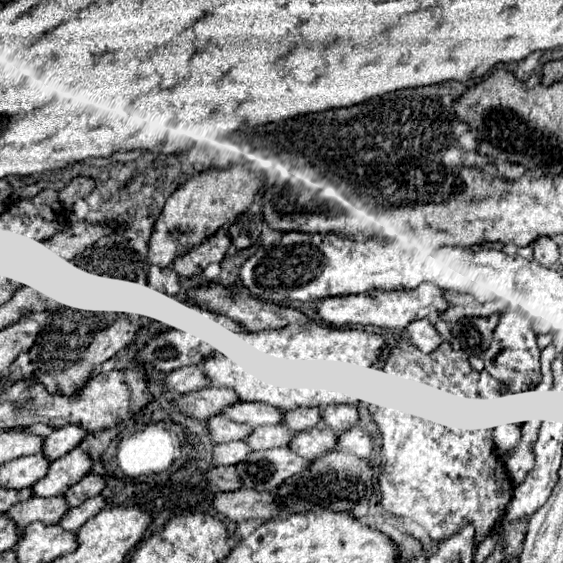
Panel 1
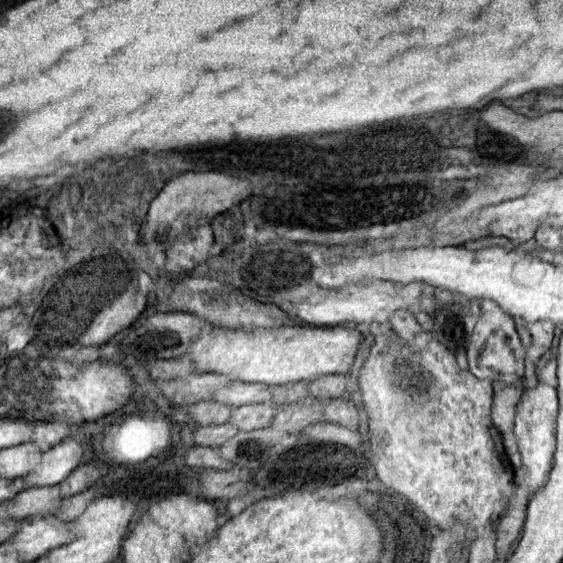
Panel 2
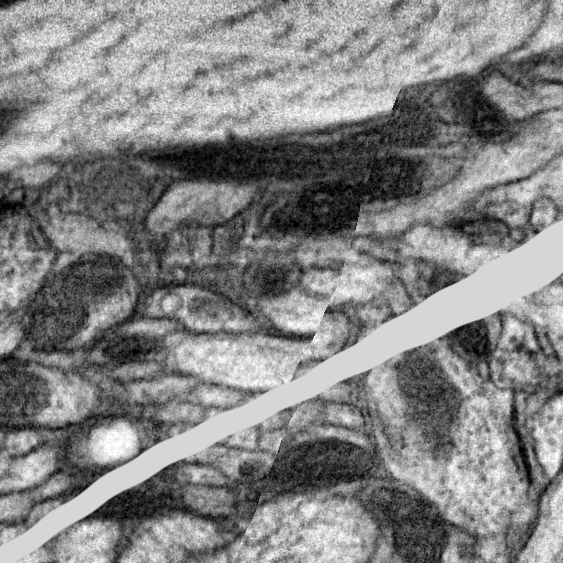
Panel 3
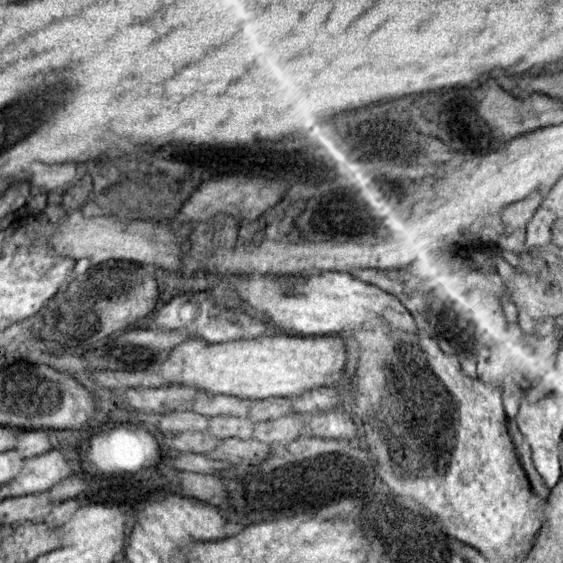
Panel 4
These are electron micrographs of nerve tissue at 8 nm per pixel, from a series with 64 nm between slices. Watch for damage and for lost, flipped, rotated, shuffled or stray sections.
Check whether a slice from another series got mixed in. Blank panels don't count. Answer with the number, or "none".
none

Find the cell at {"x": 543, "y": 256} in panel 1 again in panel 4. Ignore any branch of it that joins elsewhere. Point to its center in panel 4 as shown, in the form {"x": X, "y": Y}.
{"x": 538, "y": 231}

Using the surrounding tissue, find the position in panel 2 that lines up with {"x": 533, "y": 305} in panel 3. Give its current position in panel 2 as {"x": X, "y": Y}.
{"x": 510, "y": 285}

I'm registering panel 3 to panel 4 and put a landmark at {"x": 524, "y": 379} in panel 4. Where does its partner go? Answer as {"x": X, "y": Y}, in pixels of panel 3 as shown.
{"x": 534, "y": 378}

